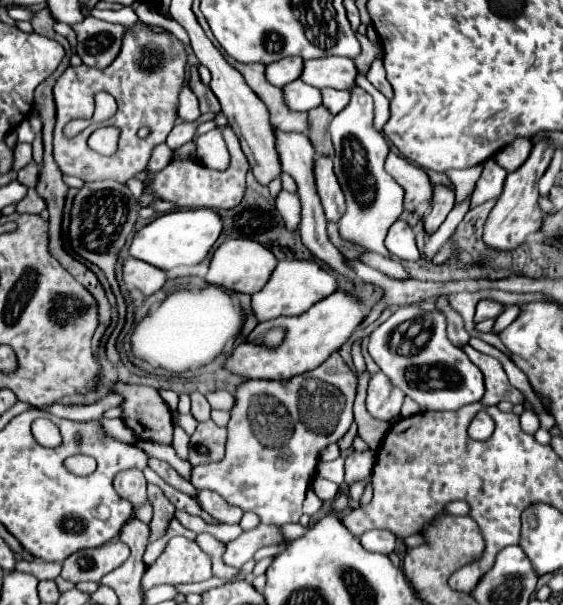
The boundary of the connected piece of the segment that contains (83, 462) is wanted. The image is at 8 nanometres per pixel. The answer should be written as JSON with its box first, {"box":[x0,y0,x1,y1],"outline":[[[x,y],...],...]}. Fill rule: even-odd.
{"box":[64,454,95,476],"outline":[[[83,454],[68,457],[64,465],[70,472],[79,476],[90,475],[95,470],[95,460]]]}

